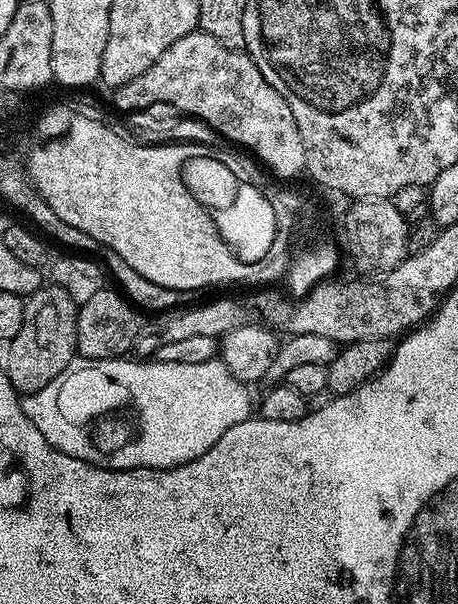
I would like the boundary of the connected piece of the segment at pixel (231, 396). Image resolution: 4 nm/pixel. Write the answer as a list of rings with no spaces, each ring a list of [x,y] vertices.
[[[123,357],[121,359],[75,358],[73,363],[69,363],[69,365],[66,366],[64,373],[60,373],[55,379],[48,381],[48,385],[44,385],[44,389],[40,389],[31,395],[21,396],[22,412],[26,414],[28,421],[32,421],[32,425],[36,425],[36,429],[40,429],[40,433],[44,433],[44,441],[48,441],[48,445],[52,445],[60,453],[68,453],[68,457],[83,459],[97,467],[108,467],[112,471],[131,471],[137,467],[164,469],[165,467],[179,467],[185,463],[190,463],[196,457],[208,453],[208,449],[212,449],[212,445],[216,445],[216,441],[220,441],[220,437],[224,437],[224,433],[228,433],[228,429],[232,429],[232,425],[240,425],[240,421],[251,418],[251,388],[236,377],[232,377],[232,373],[217,358],[204,361],[200,365],[160,363],[157,366],[149,366],[145,361],[130,358],[131,357]]]

